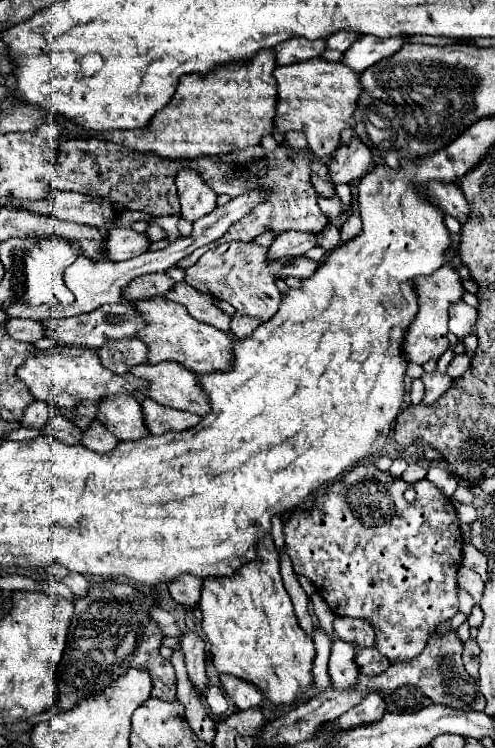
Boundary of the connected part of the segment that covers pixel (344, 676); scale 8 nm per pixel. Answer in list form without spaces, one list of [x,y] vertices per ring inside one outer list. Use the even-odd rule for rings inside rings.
[[[339,637],[333,641],[331,657],[329,657],[329,677],[333,681],[333,687],[351,689],[351,685],[355,685],[355,679],[359,675],[357,663],[355,663],[357,651],[359,647],[355,643],[345,643]]]

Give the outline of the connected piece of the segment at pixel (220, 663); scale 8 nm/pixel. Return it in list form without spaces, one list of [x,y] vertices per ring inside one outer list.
[[[271,535],[259,537],[259,553],[257,561],[249,561],[239,569],[233,577],[209,577],[203,579],[201,585],[201,599],[199,609],[203,613],[203,633],[207,635],[211,643],[211,655],[213,665],[219,673],[231,673],[235,677],[241,677],[259,689],[263,689],[265,699],[273,705],[291,705],[301,691],[305,691],[311,683],[311,667],[315,659],[315,645],[309,635],[305,635],[299,625],[293,611],[293,603],[283,587],[281,575],[279,575],[279,555],[273,545]]]

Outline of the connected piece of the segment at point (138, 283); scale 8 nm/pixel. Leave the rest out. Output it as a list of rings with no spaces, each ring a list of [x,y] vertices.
[[[167,273],[143,275],[135,281],[131,281],[131,285],[127,285],[127,289],[123,291],[123,299],[135,303],[137,299],[149,299],[149,297],[165,295],[173,285],[175,285],[175,281]]]

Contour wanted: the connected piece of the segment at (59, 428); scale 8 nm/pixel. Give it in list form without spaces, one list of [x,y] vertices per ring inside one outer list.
[[[55,415],[51,417],[51,421],[45,425],[43,429],[43,435],[51,435],[67,445],[77,445],[79,439],[81,439],[81,431],[77,429],[77,425],[61,415]]]

